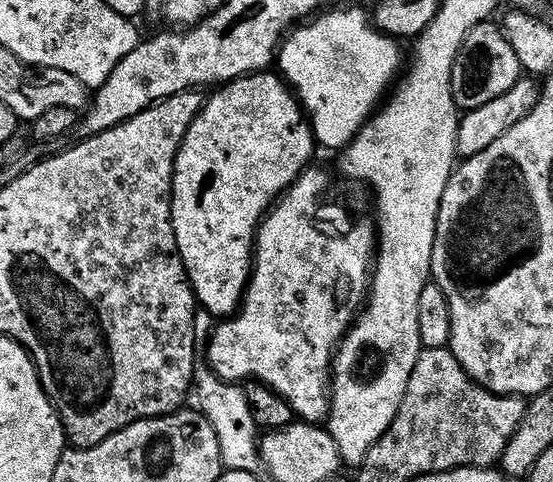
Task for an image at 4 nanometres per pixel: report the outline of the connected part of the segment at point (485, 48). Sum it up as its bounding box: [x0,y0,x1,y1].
[451,22,521,109]

